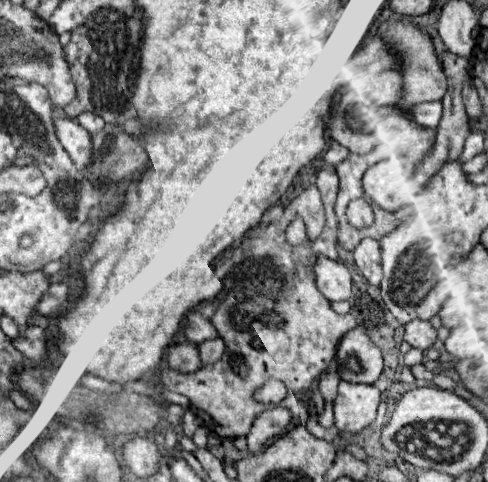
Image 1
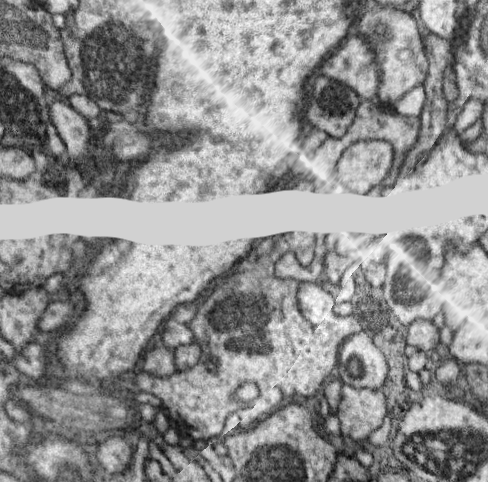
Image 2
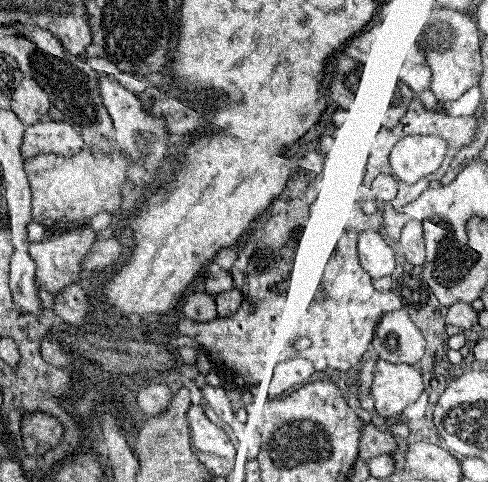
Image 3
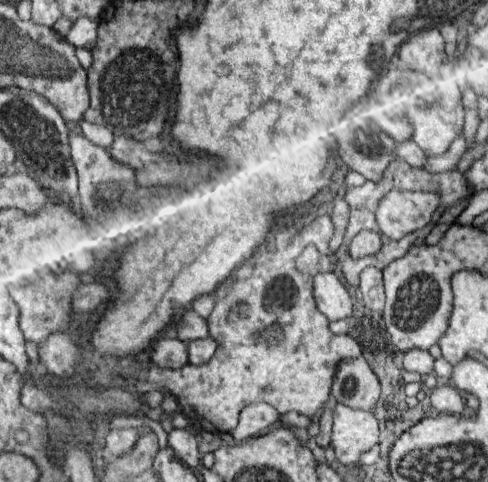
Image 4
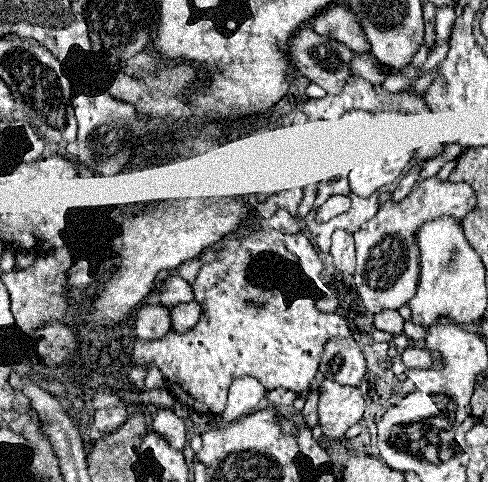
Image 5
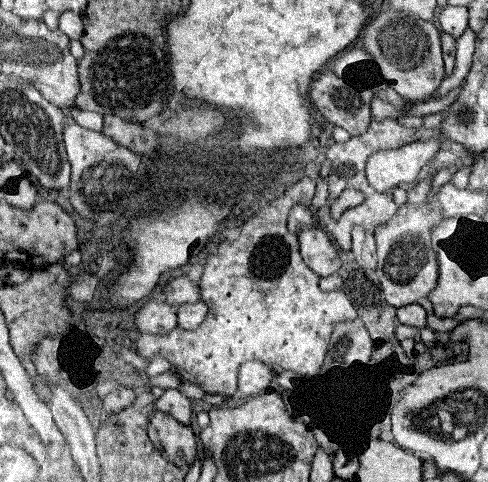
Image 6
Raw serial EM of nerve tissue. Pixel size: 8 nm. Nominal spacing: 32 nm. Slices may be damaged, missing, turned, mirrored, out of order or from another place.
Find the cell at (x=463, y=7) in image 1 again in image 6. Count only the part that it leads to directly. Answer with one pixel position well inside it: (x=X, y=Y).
(x=454, y=20)

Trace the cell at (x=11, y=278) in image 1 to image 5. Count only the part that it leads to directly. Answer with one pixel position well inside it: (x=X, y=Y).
(x=42, y=294)

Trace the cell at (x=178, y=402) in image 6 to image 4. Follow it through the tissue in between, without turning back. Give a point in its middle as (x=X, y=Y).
(x=180, y=441)

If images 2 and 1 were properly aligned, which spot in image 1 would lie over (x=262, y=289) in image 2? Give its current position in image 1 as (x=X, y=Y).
(x=273, y=258)

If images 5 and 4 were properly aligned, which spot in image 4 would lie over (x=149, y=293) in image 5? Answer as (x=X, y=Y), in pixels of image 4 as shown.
(x=165, y=326)

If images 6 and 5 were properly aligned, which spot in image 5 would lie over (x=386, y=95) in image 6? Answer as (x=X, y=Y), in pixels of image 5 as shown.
(x=363, y=54)

